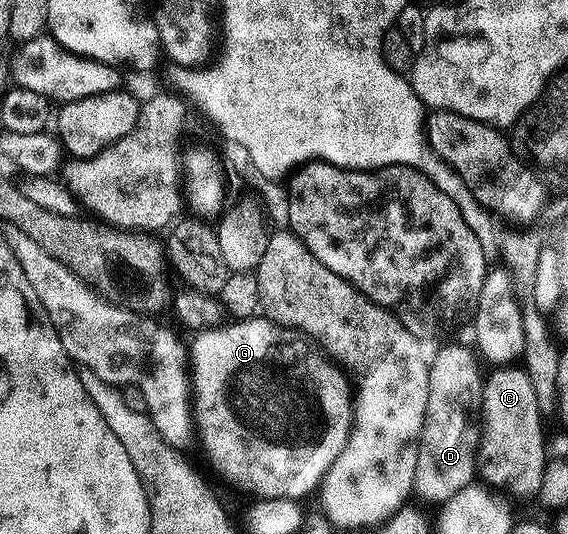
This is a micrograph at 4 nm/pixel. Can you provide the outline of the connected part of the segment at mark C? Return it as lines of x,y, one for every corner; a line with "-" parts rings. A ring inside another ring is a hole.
495,367
490,371
483,382
478,476
484,486
495,491
504,489
511,497
538,498
549,452
543,446
545,417
537,407
533,383
529,383
529,375
521,367

